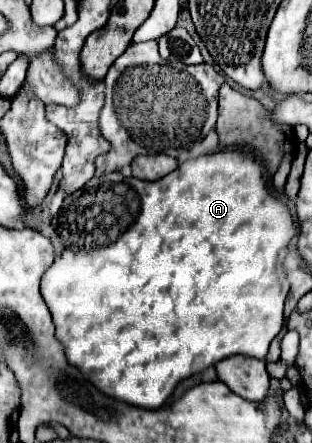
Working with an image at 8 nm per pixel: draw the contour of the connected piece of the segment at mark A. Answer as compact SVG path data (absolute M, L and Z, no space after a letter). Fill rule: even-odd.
M224 150L208 156L198 156L196 160L188 160L182 166L178 166L174 172L164 176L162 180L150 182L150 186L147 181L120 176L120 172L110 172L92 178L82 190L72 192L60 208L56 234L50 238L56 252L56 260L46 270L40 286L40 292L50 308L56 326L56 338L64 346L70 366L82 370L82 374L102 394L114 400L138 408L158 410L174 392L180 380L190 378L228 356L248 354L264 360L270 342L278 336L284 322L282 312L284 312L284 300L288 296L290 284L286 280L282 264L286 258L288 242L292 240L294 232L296 230L288 206L282 200L274 198L266 188L262 164L250 156L242 156L238 150Z

